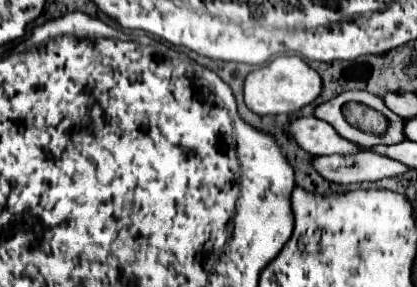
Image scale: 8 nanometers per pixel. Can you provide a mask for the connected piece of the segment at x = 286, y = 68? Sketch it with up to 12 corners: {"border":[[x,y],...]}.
{"border":[[277,56],[245,78],[255,114],[293,114],[321,94],[299,56]]}

